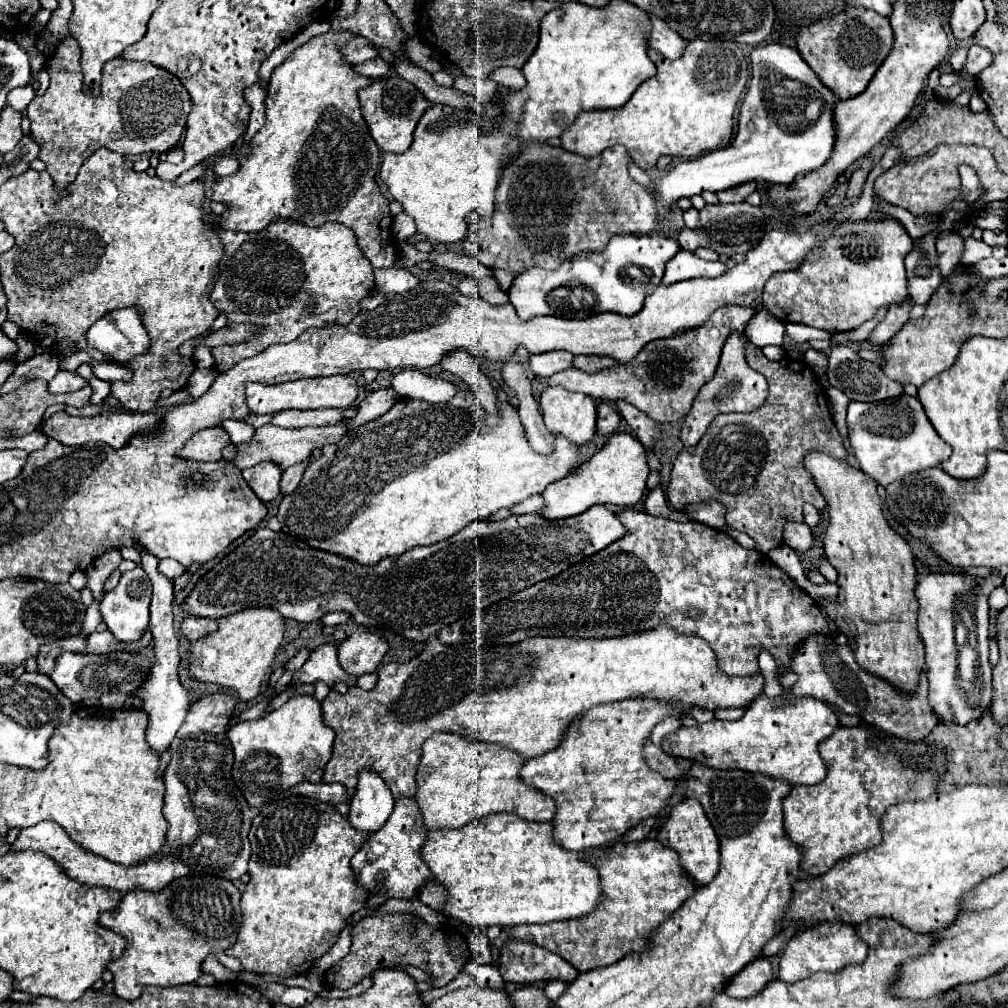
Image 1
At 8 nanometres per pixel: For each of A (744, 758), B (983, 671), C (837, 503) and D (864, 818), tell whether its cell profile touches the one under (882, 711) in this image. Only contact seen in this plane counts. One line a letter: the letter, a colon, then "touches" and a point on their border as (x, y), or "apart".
A: touches (812, 697)
B: touches (927, 697)
C: touches (881, 677)
D: touches (907, 739)

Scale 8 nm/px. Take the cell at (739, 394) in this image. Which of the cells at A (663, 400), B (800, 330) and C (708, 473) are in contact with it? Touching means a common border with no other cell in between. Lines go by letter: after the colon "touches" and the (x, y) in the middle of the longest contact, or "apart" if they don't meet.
A: touches (714, 372)
B: apart
C: touches (737, 411)

